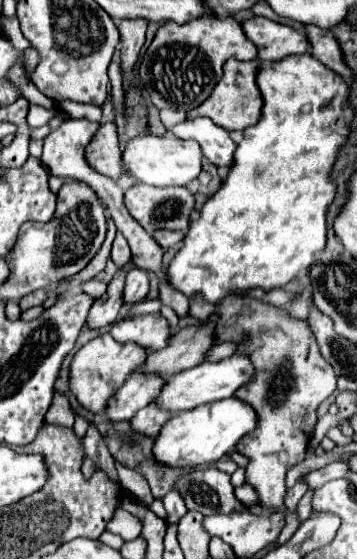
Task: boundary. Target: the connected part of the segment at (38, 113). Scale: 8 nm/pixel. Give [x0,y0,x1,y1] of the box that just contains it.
[28,105,69,127]

